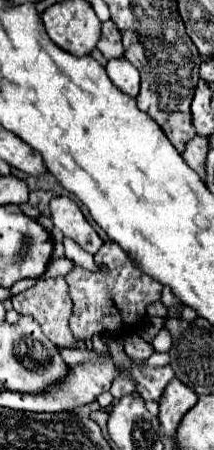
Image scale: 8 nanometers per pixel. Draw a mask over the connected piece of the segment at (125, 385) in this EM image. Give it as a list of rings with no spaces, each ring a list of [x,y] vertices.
[[[118,377],[116,381],[114,381],[114,385],[112,385],[112,389],[110,389],[110,393],[112,393],[112,397],[118,401],[120,397],[124,397],[124,395],[128,395],[128,393],[132,393],[134,391],[134,381],[130,379],[130,377]]]

